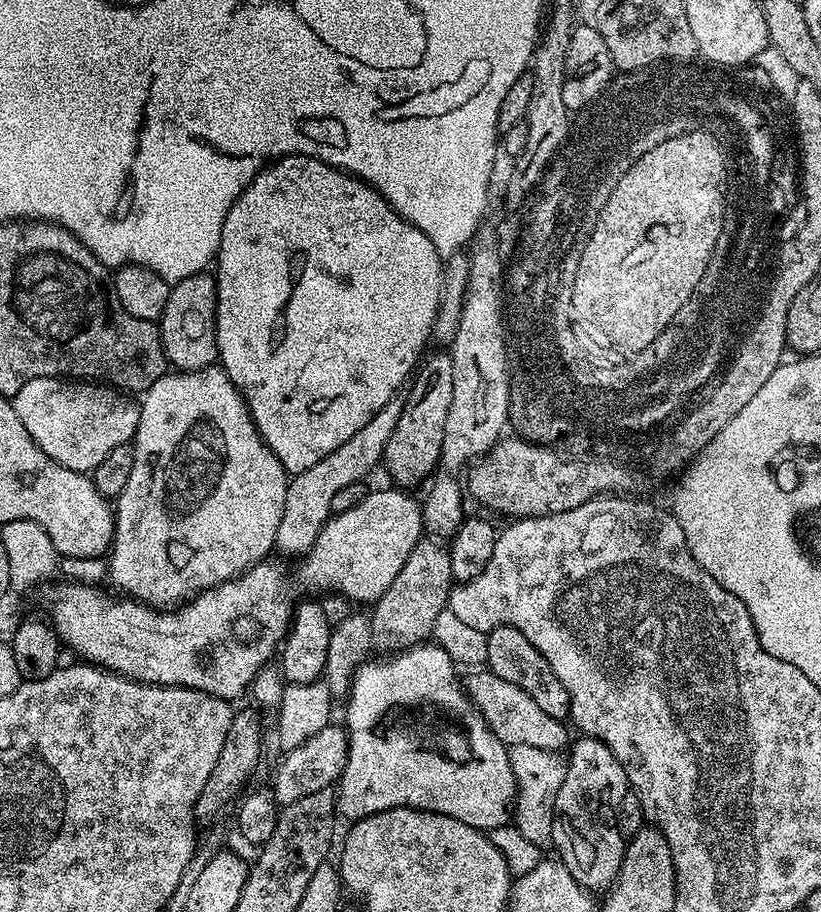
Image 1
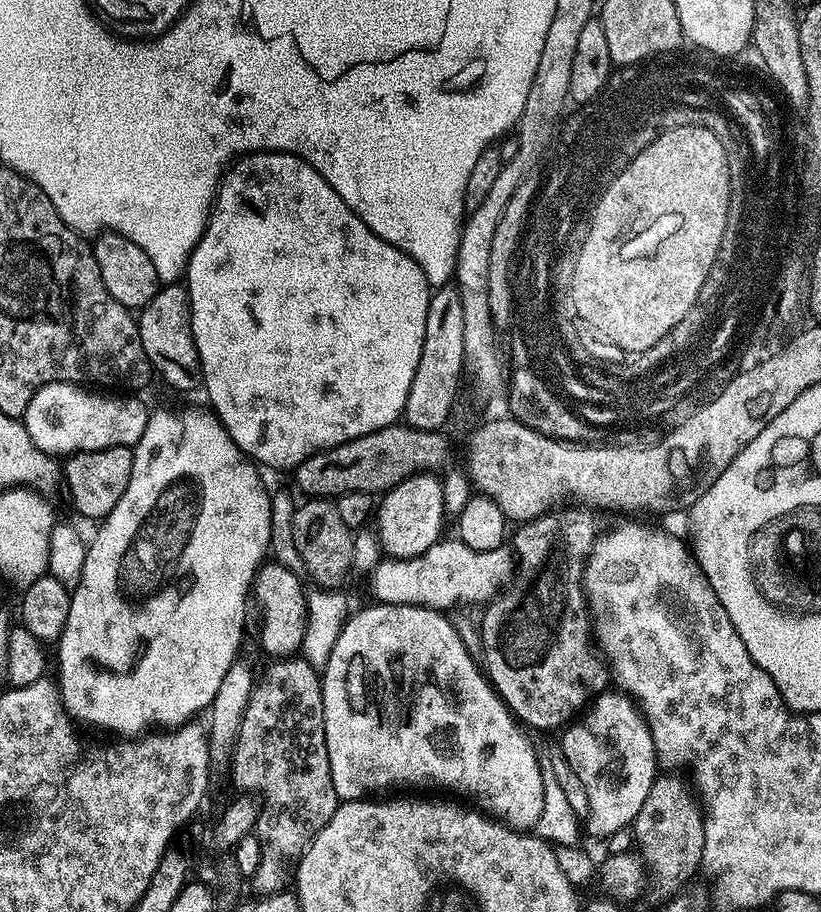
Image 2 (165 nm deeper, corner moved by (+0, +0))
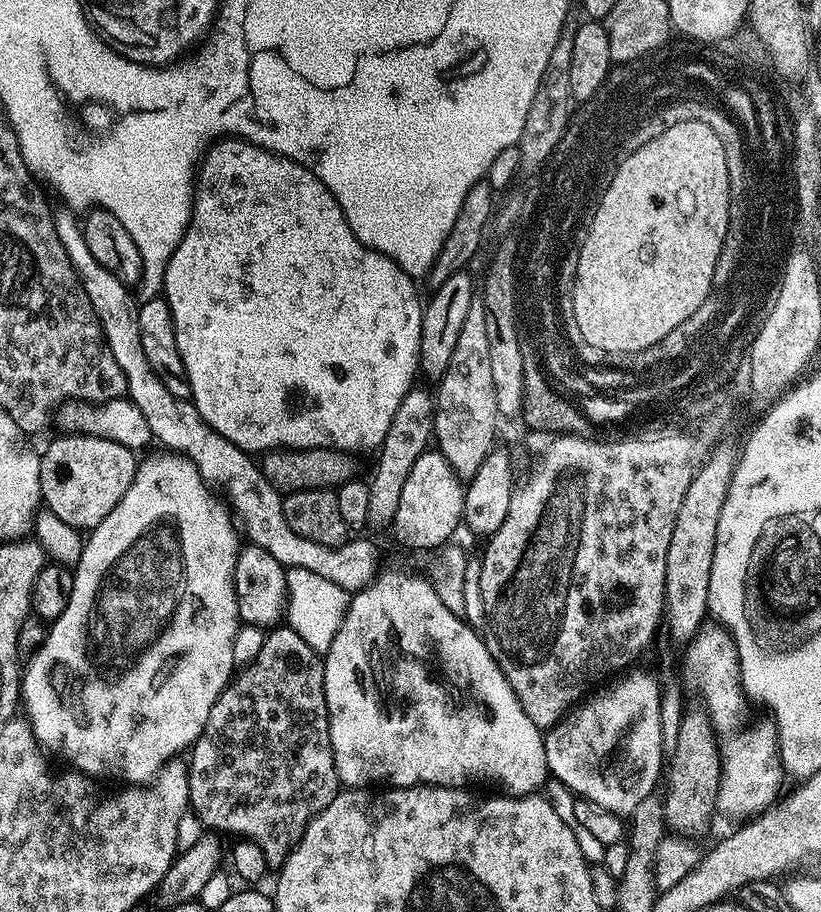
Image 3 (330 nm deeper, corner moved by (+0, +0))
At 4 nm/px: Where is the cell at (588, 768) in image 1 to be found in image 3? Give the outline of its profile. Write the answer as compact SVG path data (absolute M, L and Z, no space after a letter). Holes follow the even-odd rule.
M628 670L617 675L608 682L613 684L605 683L597 687L587 699L577 703L564 719L543 733L549 773L560 780L570 793L608 814L631 814L638 806L638 802L642 802L642 798L657 791L656 779L659 776L661 779L662 769L666 764L660 717L659 679L653 673L651 676L648 672L632 671L636 670Z

